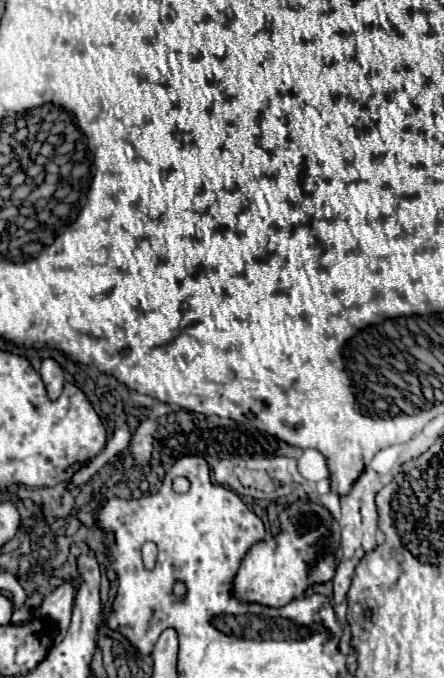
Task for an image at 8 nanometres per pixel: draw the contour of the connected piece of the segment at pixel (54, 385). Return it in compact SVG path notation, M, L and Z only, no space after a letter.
M45 359L41 363L41 371L39 373L41 373L41 379L43 379L45 387L47 387L47 397L51 401L57 401L59 395L63 393L63 387L65 387L65 377L63 377L61 367L53 359Z

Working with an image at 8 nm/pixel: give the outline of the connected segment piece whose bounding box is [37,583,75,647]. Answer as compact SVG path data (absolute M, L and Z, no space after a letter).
M63 583L49 597L45 597L45 601L41 603L41 607L37 609L37 617L39 619L47 617L47 619L51 619L51 621L57 623L57 635L55 635L51 647L55 647L57 643L61 643L61 639L65 637L65 633L69 629L73 597L75 597L75 591L71 589L71 585Z

